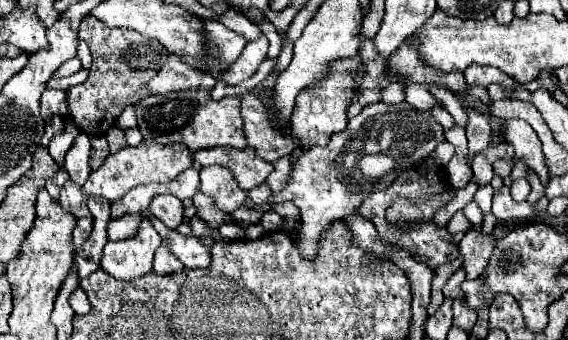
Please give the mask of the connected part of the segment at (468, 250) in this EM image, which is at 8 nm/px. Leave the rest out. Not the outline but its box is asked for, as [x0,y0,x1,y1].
[459,230,497,280]

